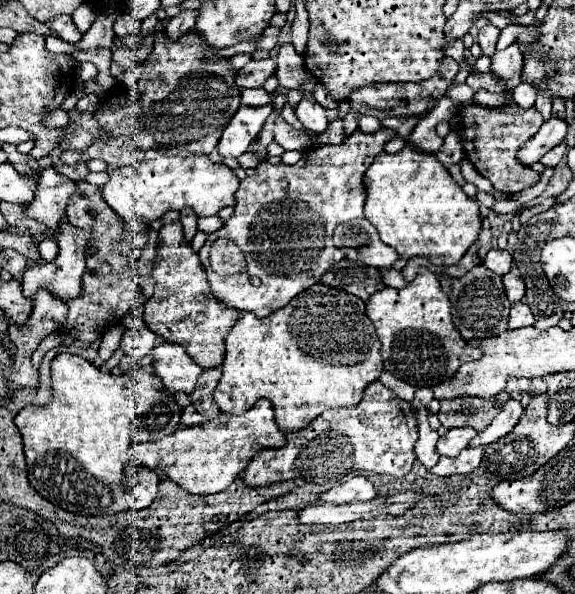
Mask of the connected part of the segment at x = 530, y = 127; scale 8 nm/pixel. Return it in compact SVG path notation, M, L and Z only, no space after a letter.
M515 104L505 106L501 110L495 108L485 108L485 106L465 106L459 112L461 118L461 142L463 142L463 152L465 158L471 160L477 168L477 172L481 176L485 176L495 190L499 192L521 192L525 188L531 188L539 182L537 172L533 172L531 168L525 168L517 162L517 150L523 142L527 142L533 134L537 134L539 126L543 124L541 114L537 112L537 108L519 108Z

